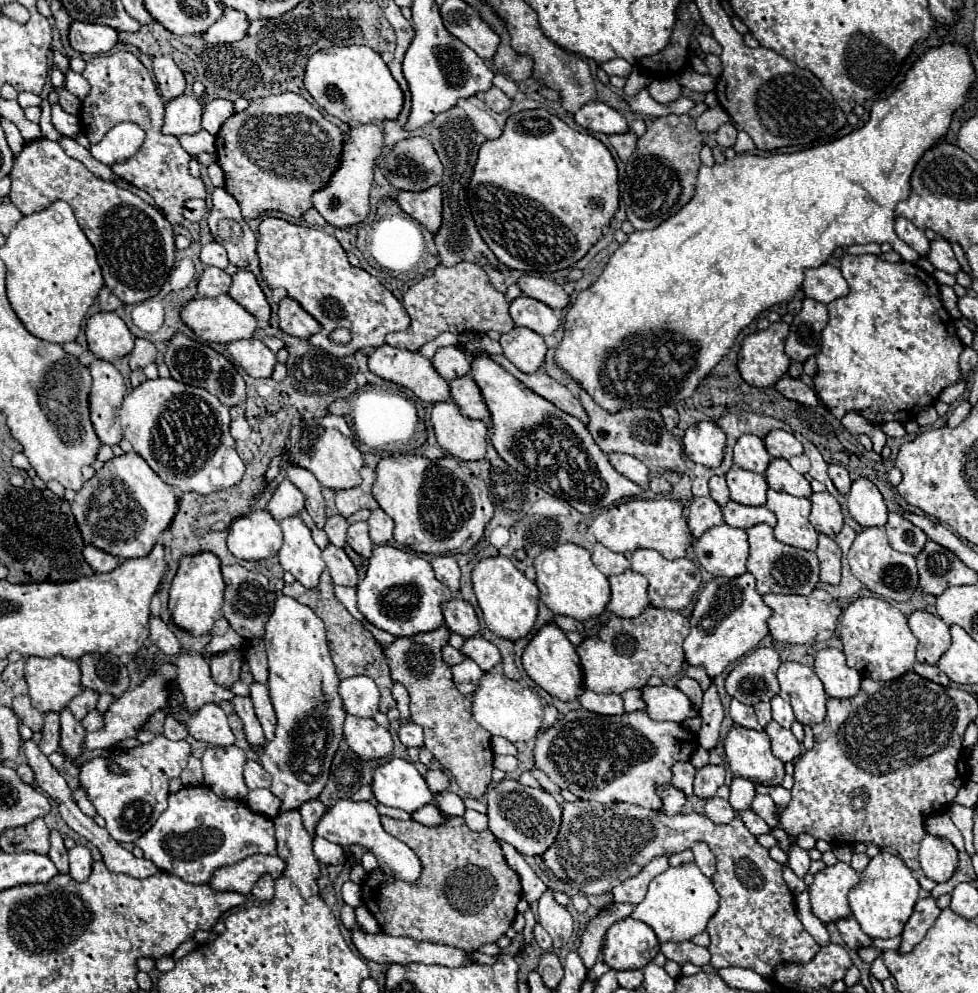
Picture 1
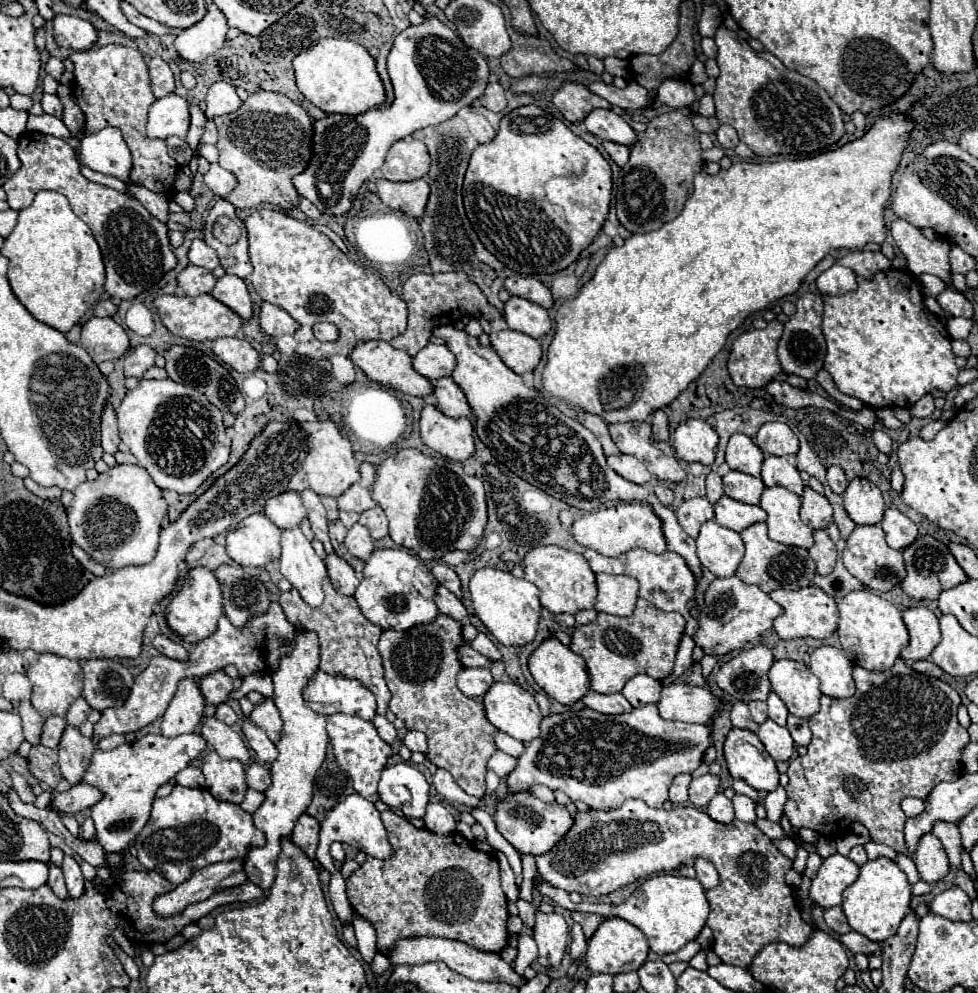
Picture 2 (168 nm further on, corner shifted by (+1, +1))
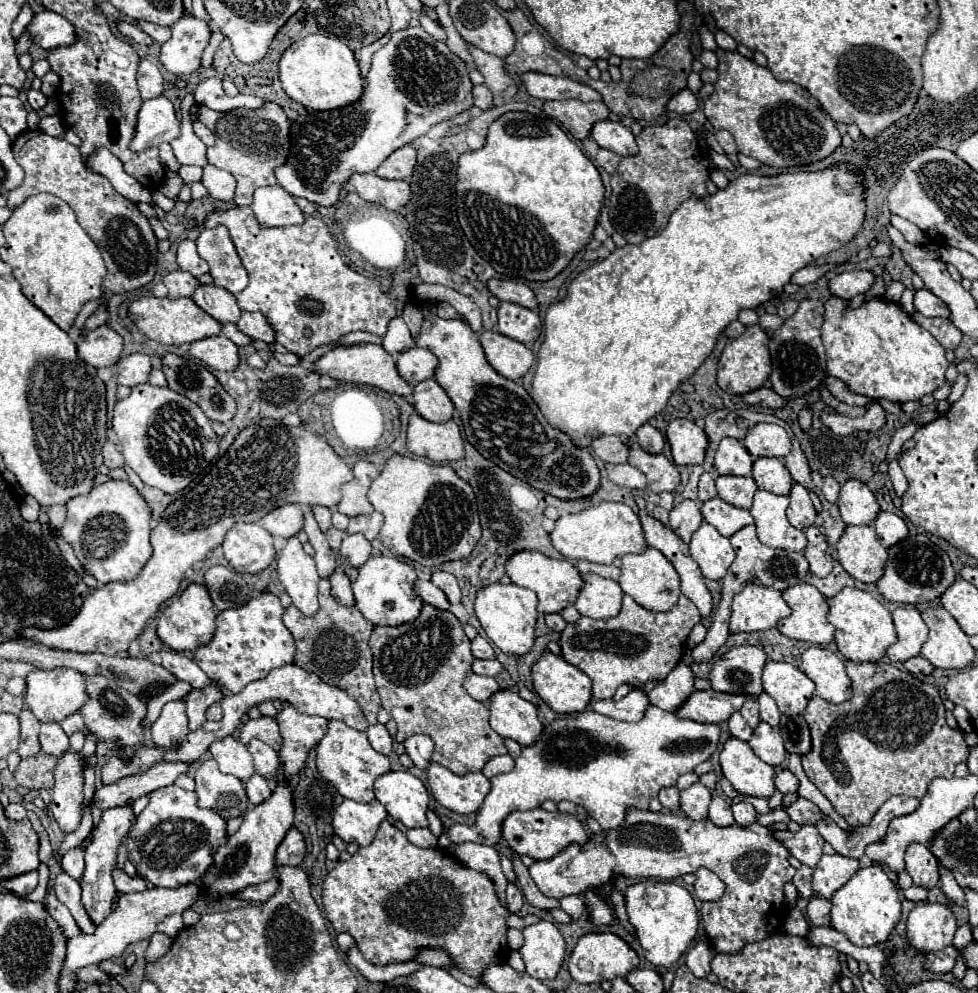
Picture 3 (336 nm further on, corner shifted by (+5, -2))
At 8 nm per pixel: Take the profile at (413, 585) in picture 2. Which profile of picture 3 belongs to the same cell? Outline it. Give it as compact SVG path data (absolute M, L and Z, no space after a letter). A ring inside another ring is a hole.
M370 556L364 566L360 566L358 578L352 582L352 592L358 610L374 626L400 626L418 618L422 610L422 598L414 592L414 582L418 574L412 564L406 564L390 556Z

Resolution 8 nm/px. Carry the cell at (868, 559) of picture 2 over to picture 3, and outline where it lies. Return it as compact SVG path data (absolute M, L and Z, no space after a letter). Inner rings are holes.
M848 526L836 550L842 568L852 578L872 584L884 576L888 552L872 526Z

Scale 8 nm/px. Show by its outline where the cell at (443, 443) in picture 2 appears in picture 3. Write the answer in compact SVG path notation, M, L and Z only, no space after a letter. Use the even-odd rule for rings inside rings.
M414 412L410 416L406 444L412 454L430 458L438 464L448 464L452 460L464 458L464 440L454 420L436 424Z

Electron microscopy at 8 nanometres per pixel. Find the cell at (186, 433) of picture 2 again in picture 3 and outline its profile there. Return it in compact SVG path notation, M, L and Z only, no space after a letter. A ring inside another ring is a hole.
M150 382L134 386L130 396L116 402L112 430L126 464L146 486L156 486L166 494L186 490L220 450L218 436L196 402L170 388L160 388Z

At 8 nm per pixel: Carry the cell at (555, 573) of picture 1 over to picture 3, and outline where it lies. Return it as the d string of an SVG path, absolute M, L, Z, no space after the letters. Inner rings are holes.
M538 550L516 552L514 556L510 556L510 560L506 562L506 572L516 586L524 586L524 588L530 588L536 592L540 614L562 612L566 606L572 606L584 584L584 578L572 560L548 558Z

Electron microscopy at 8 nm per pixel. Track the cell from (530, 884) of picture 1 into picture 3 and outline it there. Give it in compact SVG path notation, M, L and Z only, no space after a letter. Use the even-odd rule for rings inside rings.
M646 880L628 886L626 890L626 912L628 922L636 928L640 946L654 966L670 968L690 946L698 932L698 910L694 898L684 886L674 882L654 882Z

